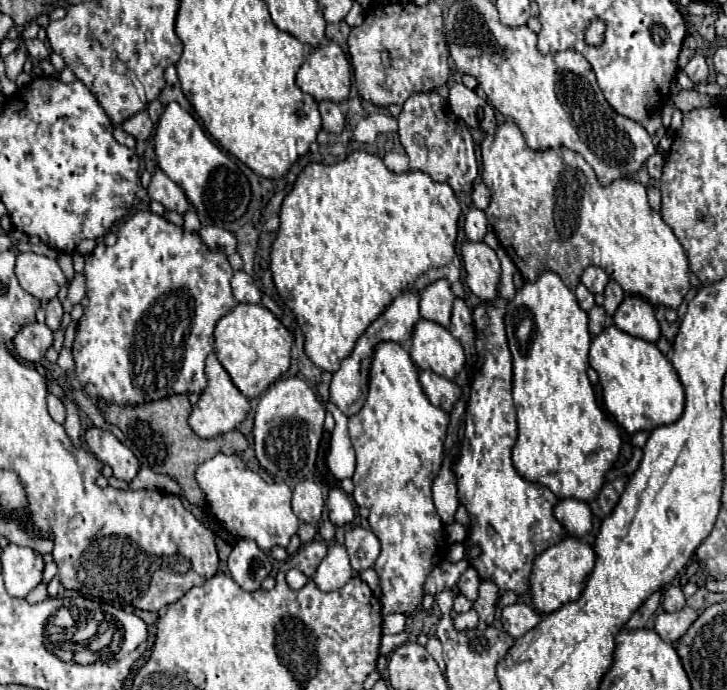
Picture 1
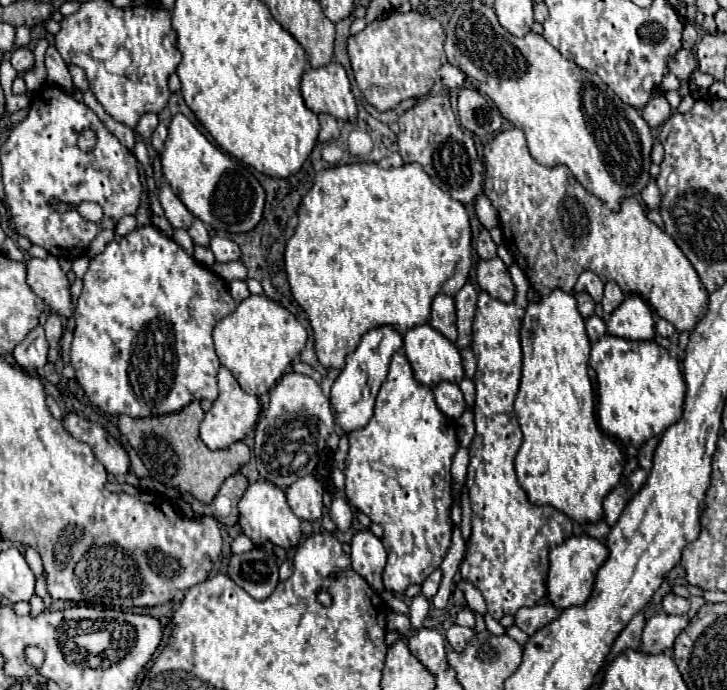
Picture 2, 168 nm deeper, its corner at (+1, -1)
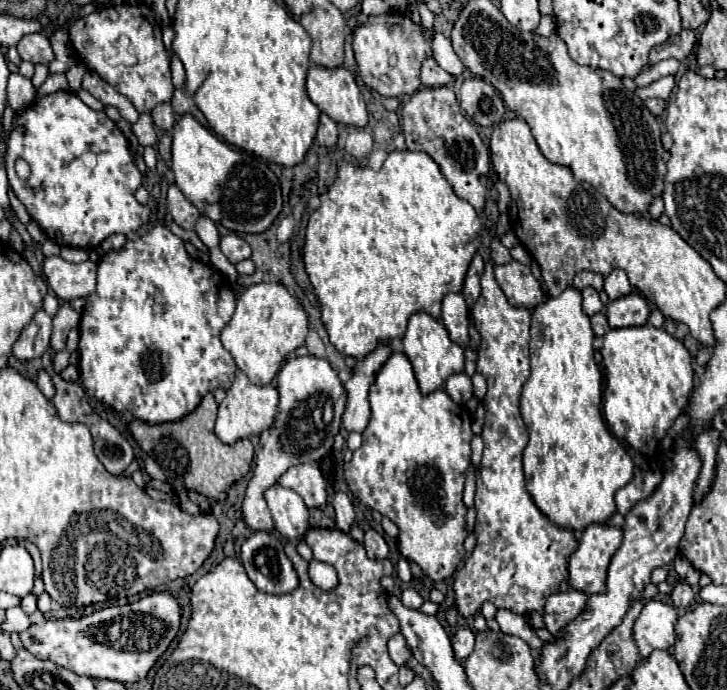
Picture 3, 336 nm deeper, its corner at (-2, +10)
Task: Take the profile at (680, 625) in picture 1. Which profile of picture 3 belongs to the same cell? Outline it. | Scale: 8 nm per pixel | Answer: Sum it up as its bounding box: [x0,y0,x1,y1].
[633,601,677,659]

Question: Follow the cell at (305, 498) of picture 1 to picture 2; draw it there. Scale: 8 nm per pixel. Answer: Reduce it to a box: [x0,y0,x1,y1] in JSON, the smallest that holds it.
[286,475,324,522]

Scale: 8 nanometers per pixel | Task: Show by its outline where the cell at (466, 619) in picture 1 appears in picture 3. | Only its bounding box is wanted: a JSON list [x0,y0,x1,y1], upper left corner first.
[453,627,475,661]

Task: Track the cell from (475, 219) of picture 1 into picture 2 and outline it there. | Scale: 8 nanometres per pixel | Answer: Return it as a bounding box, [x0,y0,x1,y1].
[476,228,496,260]

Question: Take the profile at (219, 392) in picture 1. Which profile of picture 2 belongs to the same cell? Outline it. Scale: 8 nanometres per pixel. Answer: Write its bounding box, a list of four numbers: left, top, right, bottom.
[200,366,260,450]

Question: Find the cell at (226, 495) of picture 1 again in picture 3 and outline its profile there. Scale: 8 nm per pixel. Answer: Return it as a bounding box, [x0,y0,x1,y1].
[265,485,309,539]

